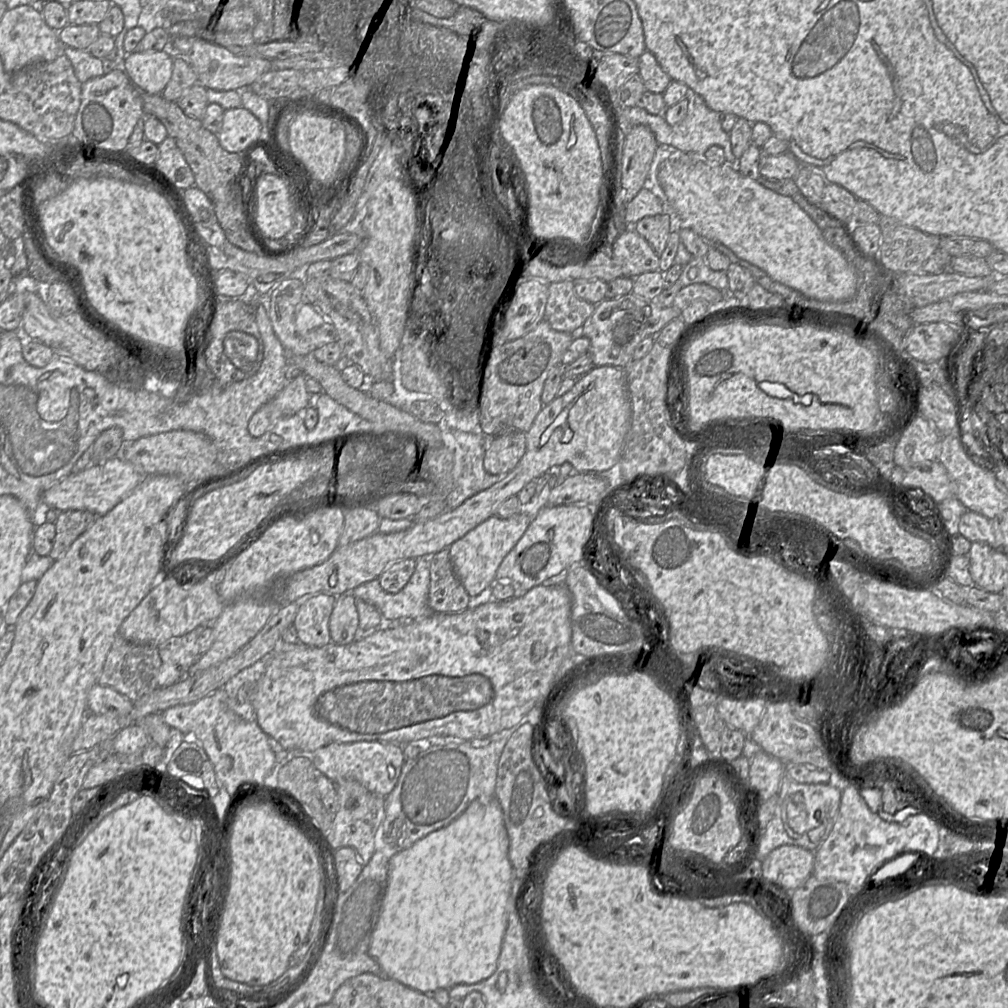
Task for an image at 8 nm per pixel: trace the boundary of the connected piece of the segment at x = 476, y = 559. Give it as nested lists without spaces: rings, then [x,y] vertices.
[[[538,483],[534,496],[529,502],[520,504],[515,514],[505,519],[494,514],[449,546],[453,572],[471,597],[492,585],[500,563],[522,537],[539,510],[547,504],[550,492],[547,483],[544,486]]]

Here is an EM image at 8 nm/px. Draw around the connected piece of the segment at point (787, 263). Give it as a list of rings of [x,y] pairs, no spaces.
[[[680,150],[676,151],[660,164],[657,178],[660,189],[667,199],[670,210],[673,213],[674,219],[677,223],[680,223],[683,227],[692,229],[703,239],[708,241],[710,245],[711,243],[720,243],[725,245],[731,249],[737,257],[759,267],[774,280],[794,288],[802,292],[804,295],[814,299],[825,301],[844,301],[851,300],[857,293],[857,274],[853,266],[848,262],[840,250],[827,243],[823,237],[822,230],[809,217],[809,215],[793,201],[792,197],[783,196],[765,188],[757,180],[752,180],[742,175],[735,165],[728,162],[725,162],[724,164],[712,164],[705,159],[704,155],[685,153]]]

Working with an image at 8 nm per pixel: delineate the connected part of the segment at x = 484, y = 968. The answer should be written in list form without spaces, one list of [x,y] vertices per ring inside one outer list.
[[[495,799],[474,800],[466,810],[445,827],[429,833],[411,847],[395,854],[389,861],[388,882],[375,928],[370,936],[368,953],[380,965],[382,975],[423,993],[459,984],[475,984],[488,979],[497,968],[502,940],[507,928],[507,902],[513,884],[513,867],[508,857],[509,838],[504,825],[503,813]]]

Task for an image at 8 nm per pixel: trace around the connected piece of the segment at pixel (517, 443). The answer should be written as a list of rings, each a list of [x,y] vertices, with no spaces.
[[[524,432],[502,433],[490,439],[483,465],[490,474],[510,472],[520,461],[526,449]]]

